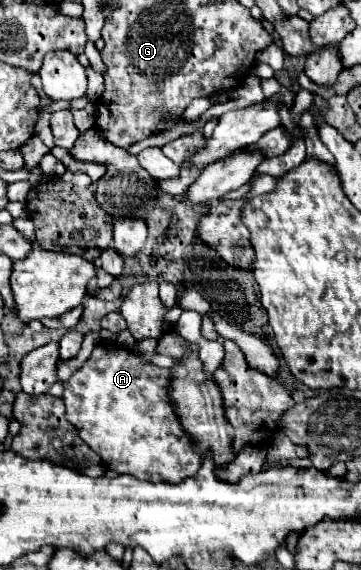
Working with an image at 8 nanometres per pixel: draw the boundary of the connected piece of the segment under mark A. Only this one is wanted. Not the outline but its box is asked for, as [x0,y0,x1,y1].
[64,346,202,484]

